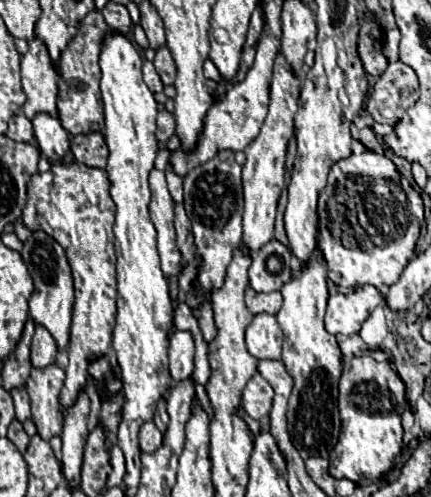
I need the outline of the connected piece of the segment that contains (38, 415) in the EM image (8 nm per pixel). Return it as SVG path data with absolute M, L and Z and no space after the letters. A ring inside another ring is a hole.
M47 365L43 369L33 369L25 385L31 399L31 419L43 441L61 435L63 431L63 413L59 405L63 379L65 373L57 365Z

